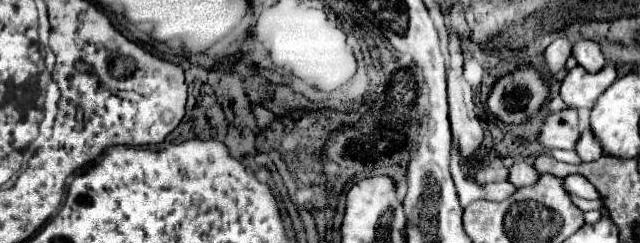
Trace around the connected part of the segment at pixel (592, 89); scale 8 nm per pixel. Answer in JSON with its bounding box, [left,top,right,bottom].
[559,65,617,109]

